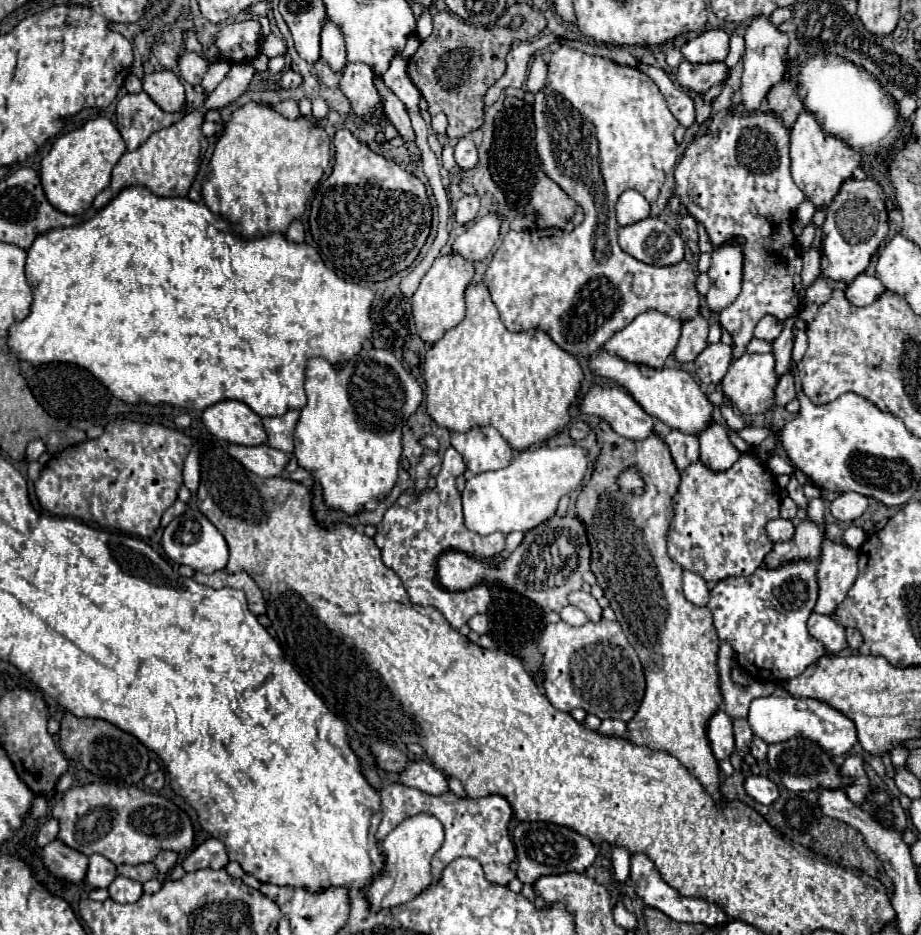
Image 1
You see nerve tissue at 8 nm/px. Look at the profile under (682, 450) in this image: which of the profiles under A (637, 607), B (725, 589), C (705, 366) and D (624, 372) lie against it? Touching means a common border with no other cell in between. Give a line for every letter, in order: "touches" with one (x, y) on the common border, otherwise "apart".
A: touches (671, 455)
B: apart
C: apart
D: touches (684, 433)

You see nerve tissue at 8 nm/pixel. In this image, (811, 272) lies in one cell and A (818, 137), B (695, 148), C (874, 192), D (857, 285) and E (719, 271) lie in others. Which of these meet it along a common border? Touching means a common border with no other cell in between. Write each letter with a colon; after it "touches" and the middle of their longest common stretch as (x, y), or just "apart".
A: apart
B: touches (800, 279)
C: touches (820, 262)
D: apart
E: apart

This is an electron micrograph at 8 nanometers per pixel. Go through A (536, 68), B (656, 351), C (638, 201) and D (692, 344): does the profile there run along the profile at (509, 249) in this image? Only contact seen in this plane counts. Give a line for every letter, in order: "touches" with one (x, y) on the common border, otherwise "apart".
A: touches (545, 79)
B: touches (634, 319)
C: touches (620, 195)
D: touches (692, 318)

